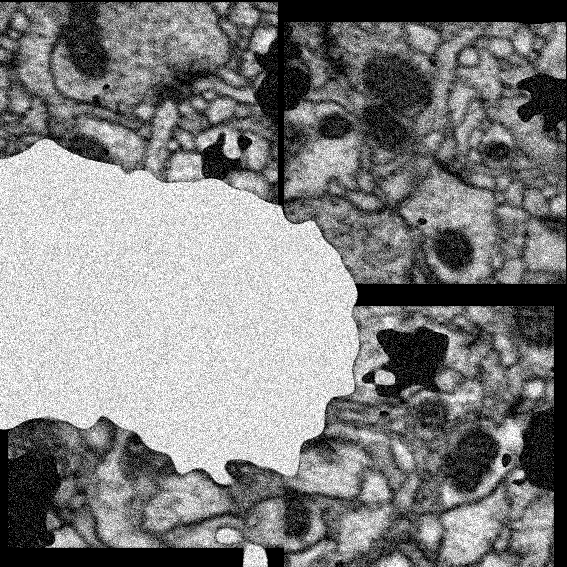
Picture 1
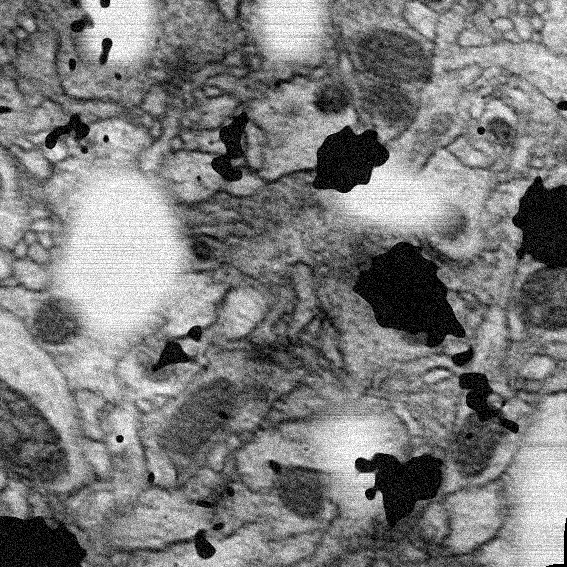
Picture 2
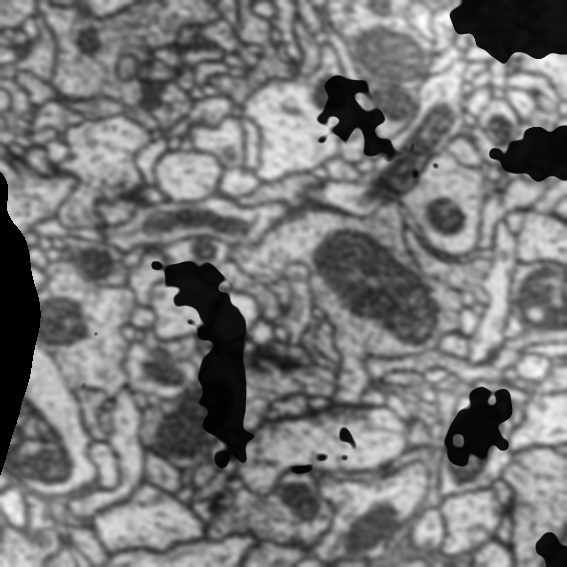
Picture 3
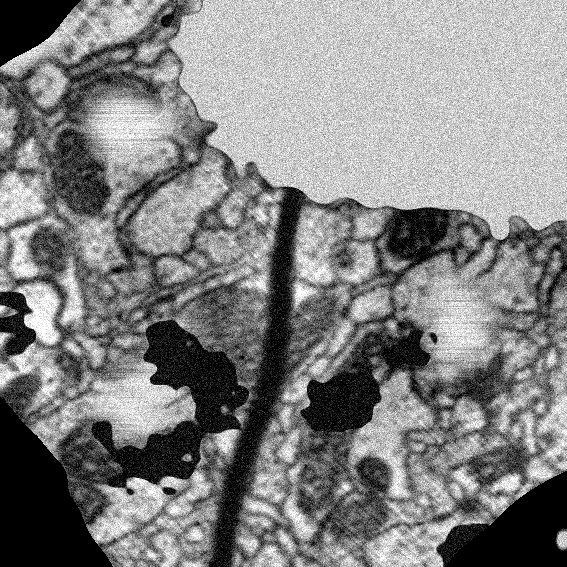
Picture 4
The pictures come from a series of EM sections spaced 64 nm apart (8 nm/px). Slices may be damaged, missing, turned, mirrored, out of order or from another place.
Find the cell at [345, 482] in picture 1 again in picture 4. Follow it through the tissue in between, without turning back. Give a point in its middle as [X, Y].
[164, 222]

